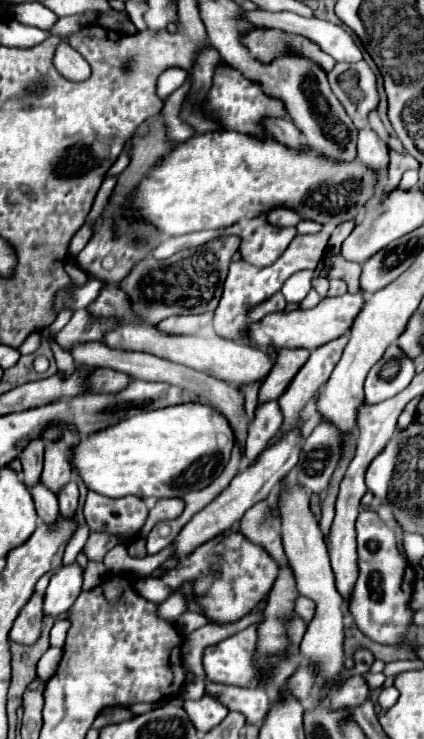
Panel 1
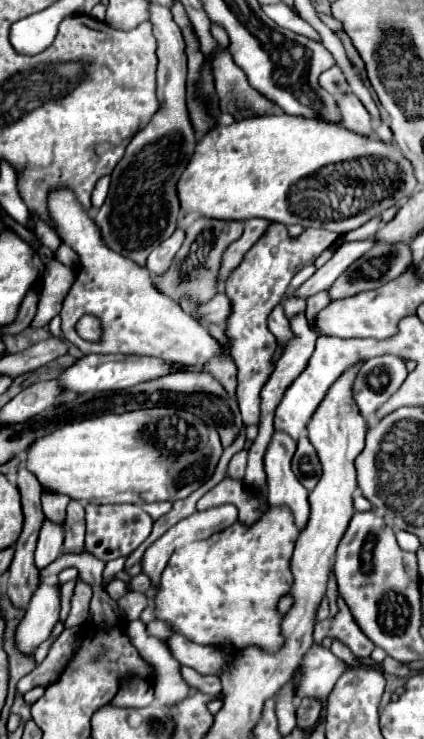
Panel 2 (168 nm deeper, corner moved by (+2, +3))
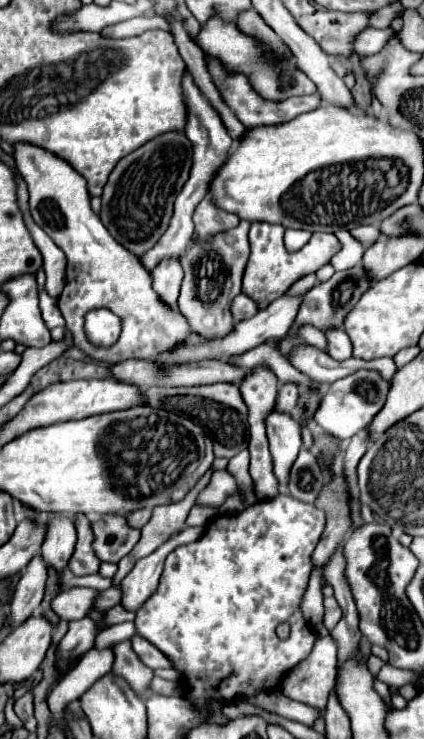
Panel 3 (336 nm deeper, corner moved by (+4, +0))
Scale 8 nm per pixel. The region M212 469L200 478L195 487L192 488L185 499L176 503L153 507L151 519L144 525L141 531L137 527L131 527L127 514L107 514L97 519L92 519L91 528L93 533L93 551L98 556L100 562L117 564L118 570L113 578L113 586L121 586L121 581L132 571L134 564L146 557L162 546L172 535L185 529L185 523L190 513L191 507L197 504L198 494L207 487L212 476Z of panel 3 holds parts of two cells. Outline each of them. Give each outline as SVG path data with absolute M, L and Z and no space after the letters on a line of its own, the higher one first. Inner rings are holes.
M212 469L200 478L195 487L192 488L185 499L176 503L153 507L151 519L144 525L140 540L132 548L132 551L125 555L117 563L117 573L113 578L113 586L121 586L121 581L132 571L134 564L162 546L172 535L185 529L185 523L191 507L197 504L198 494L207 487L212 476Z
M107 514L92 519L93 551L100 562L117 564L140 540L142 531L131 527L127 514Z

